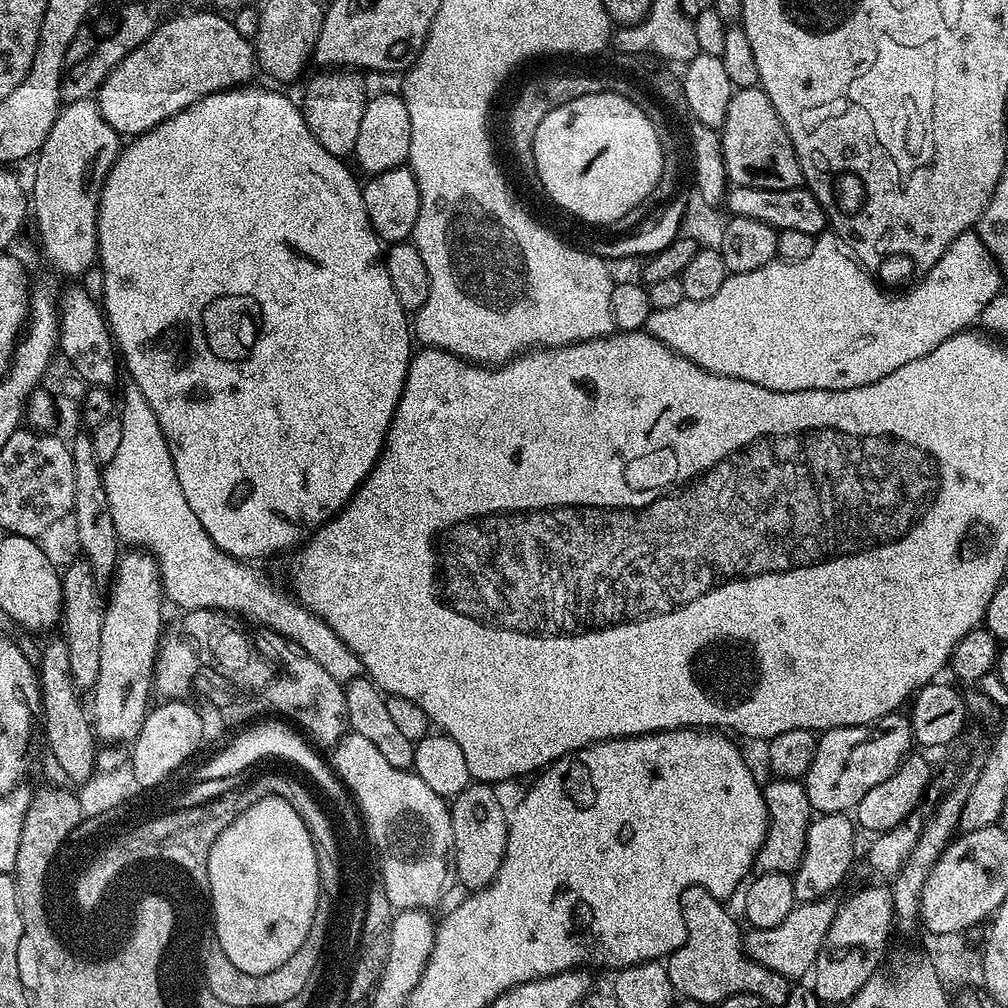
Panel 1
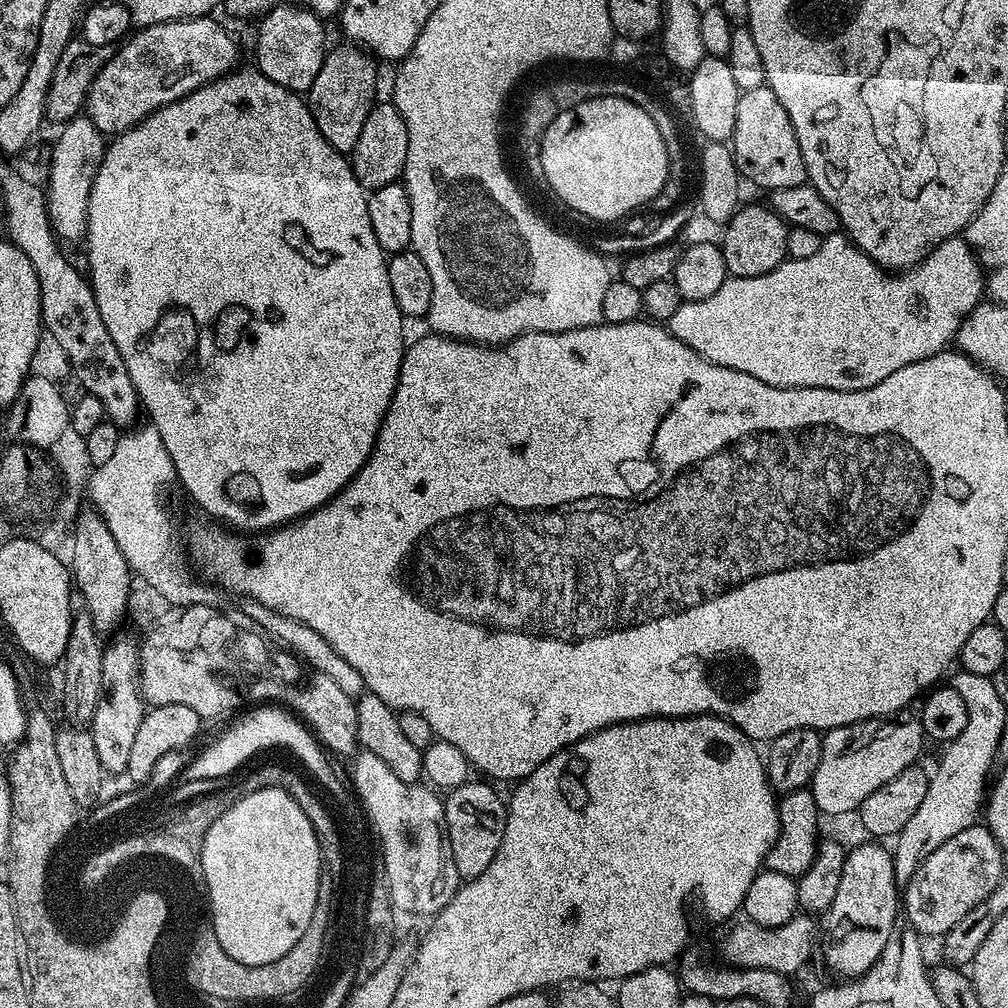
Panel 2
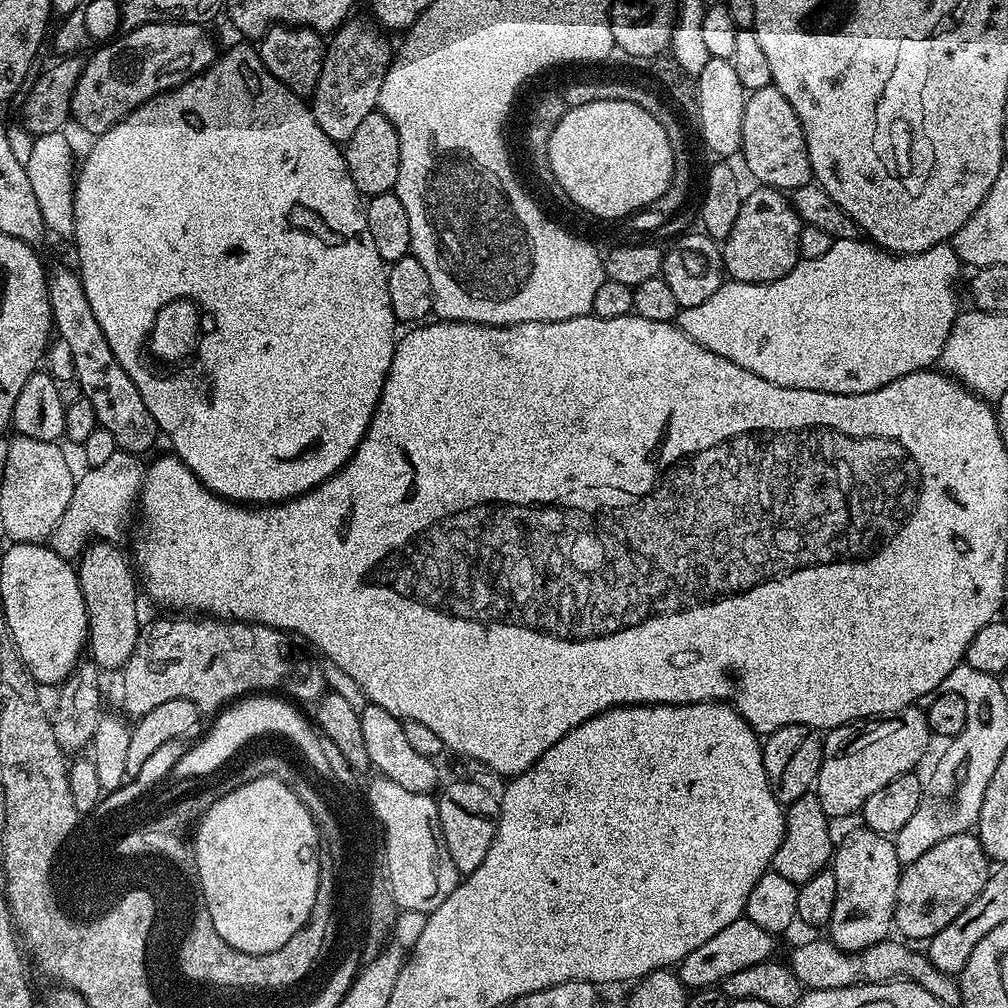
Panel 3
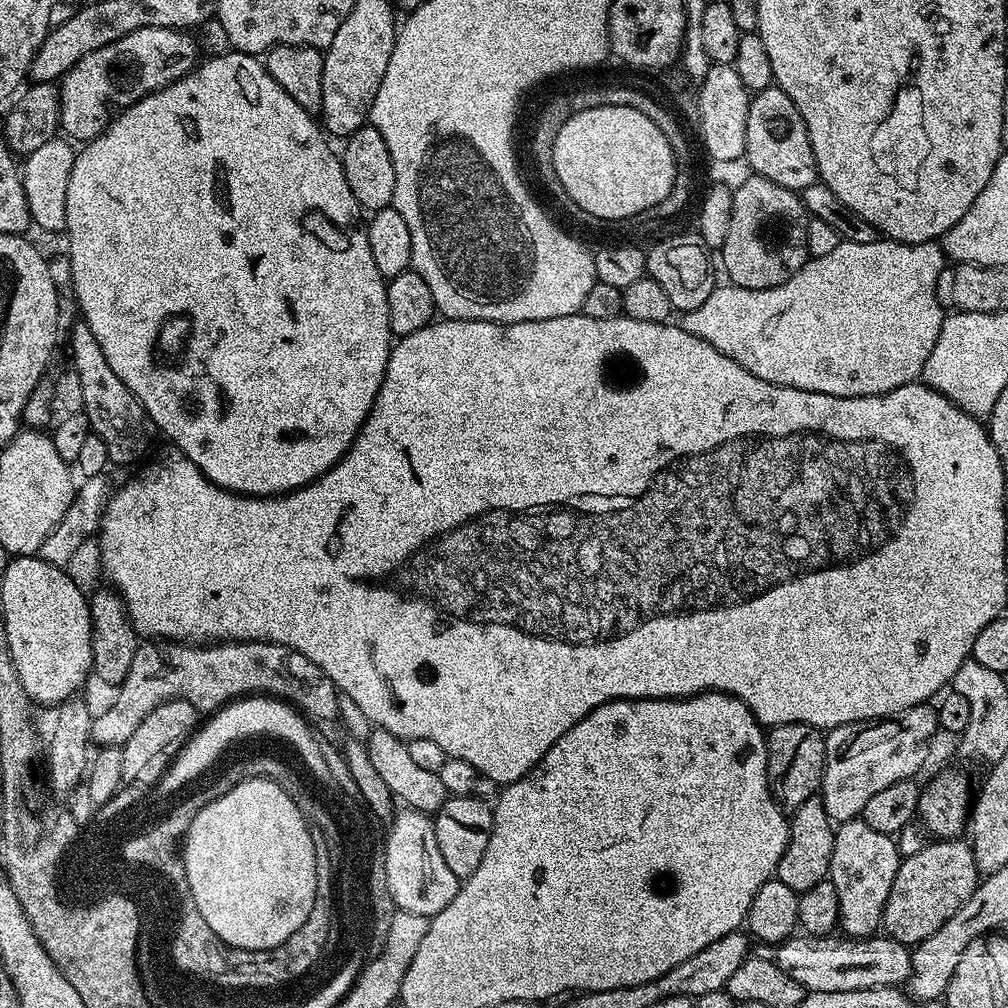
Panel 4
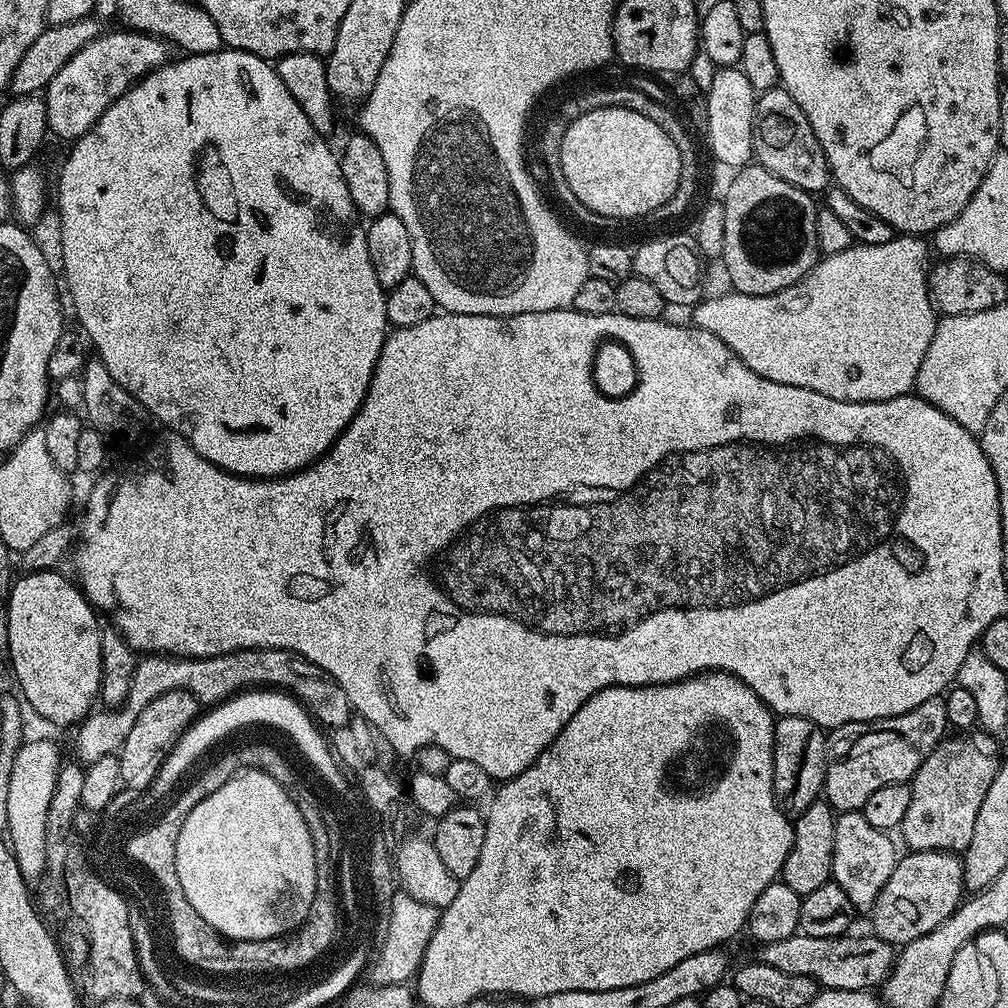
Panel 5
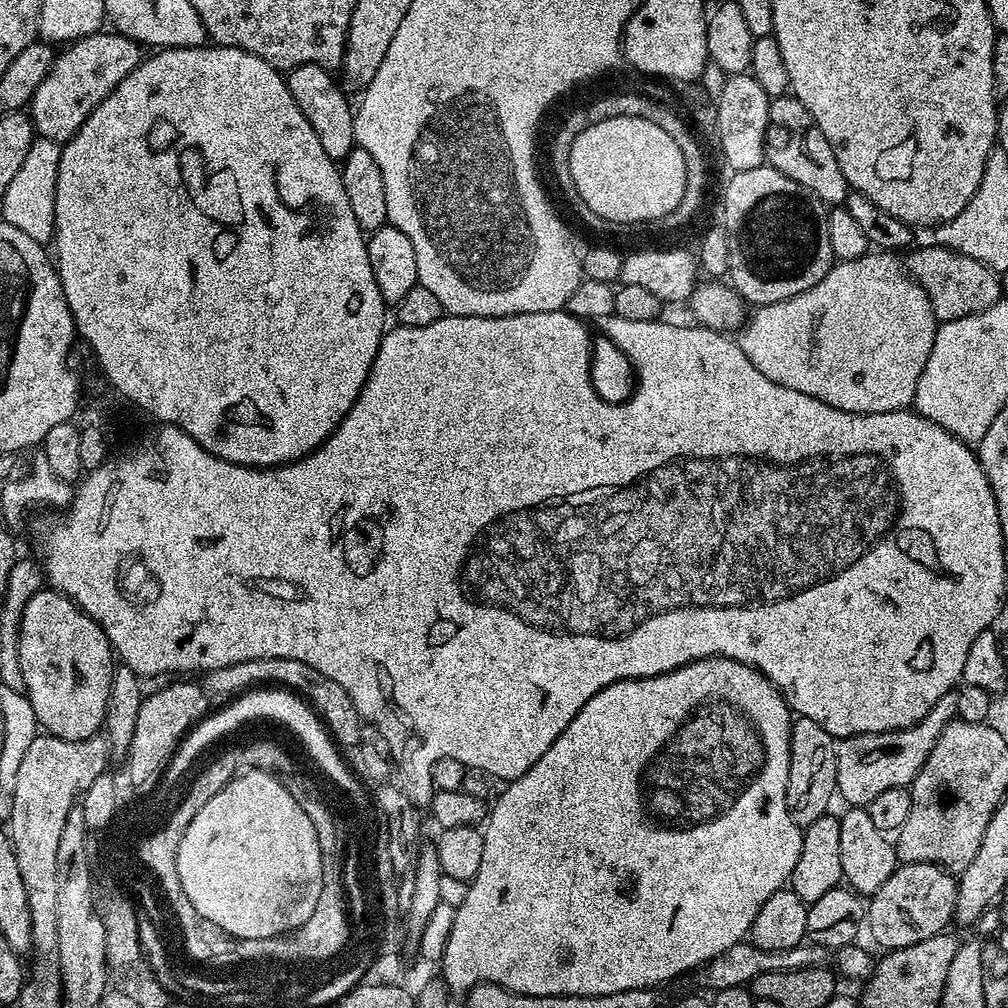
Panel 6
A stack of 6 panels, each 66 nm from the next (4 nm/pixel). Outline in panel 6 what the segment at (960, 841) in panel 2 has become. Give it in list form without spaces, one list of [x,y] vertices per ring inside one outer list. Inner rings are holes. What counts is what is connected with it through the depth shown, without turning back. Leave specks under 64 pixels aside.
[[[901,863],[892,871],[890,876],[886,878],[876,892],[871,893],[870,899],[866,904],[866,932],[872,935],[872,940],[876,944],[881,944],[881,949],[891,950],[893,948],[901,948],[902,946],[914,946],[914,942],[922,942],[926,938],[934,938],[939,932],[945,931],[949,924],[953,921],[956,906],[956,881],[957,877],[949,872],[947,868],[940,867],[939,864],[905,864]]]

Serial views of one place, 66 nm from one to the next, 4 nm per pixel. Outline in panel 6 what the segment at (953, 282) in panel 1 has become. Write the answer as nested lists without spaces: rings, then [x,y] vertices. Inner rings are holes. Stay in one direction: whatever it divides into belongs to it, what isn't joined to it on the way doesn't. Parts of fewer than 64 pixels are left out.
[[[872,250],[860,256],[856,260],[841,260],[833,263],[825,272],[824,276],[808,290],[802,290],[800,294],[794,294],[785,300],[779,300],[773,304],[761,304],[755,309],[756,312],[743,321],[739,329],[738,343],[746,358],[754,362],[770,382],[778,382],[778,386],[786,386],[790,390],[802,390],[802,394],[810,394],[810,398],[818,398],[838,410],[847,412],[893,412],[899,408],[907,409],[915,401],[916,386],[922,372],[922,366],[926,364],[926,358],[930,356],[930,346],[934,344],[938,321],[932,313],[930,298],[918,286],[915,280],[908,275],[905,265],[895,260],[893,253],[888,250]]]

